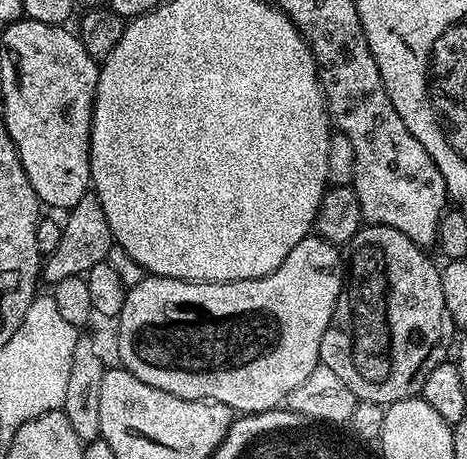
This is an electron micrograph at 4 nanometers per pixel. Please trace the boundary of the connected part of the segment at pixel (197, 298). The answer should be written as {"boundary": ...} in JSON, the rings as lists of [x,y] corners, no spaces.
{"boundary":[[[307,237],[291,249],[291,253],[271,273],[267,273],[258,279],[240,279],[234,283],[192,283],[189,279],[172,279],[162,275],[146,274],[139,285],[128,288],[123,301],[123,309],[116,320],[117,326],[117,351],[121,354],[120,366],[130,371],[139,381],[147,381],[155,389],[163,389],[163,393],[171,393],[180,399],[210,399],[212,403],[227,405],[234,413],[252,413],[270,411],[280,408],[288,400],[289,394],[319,366],[321,357],[321,342],[323,333],[333,316],[333,310],[337,304],[337,298],[341,296],[341,285],[345,278],[343,268],[343,255],[334,244],[320,237]]]}

